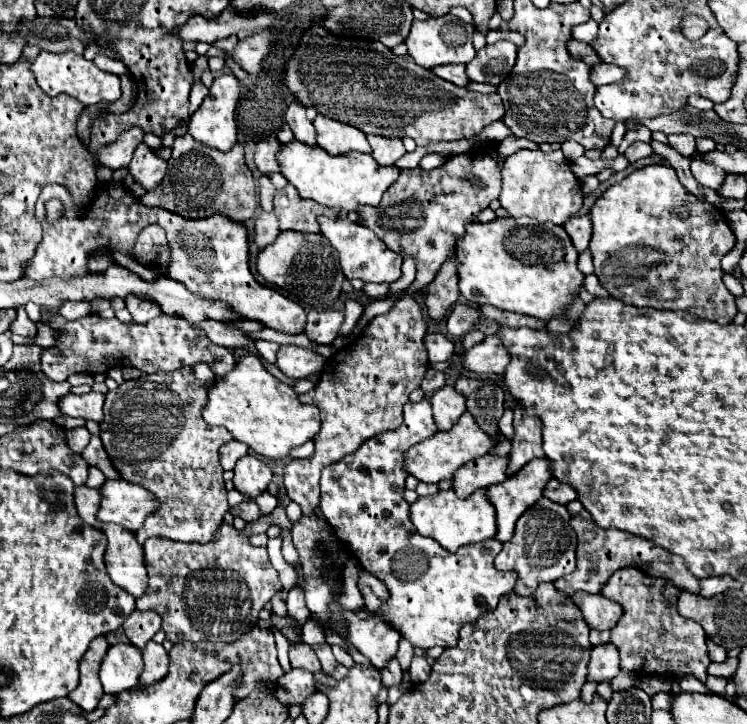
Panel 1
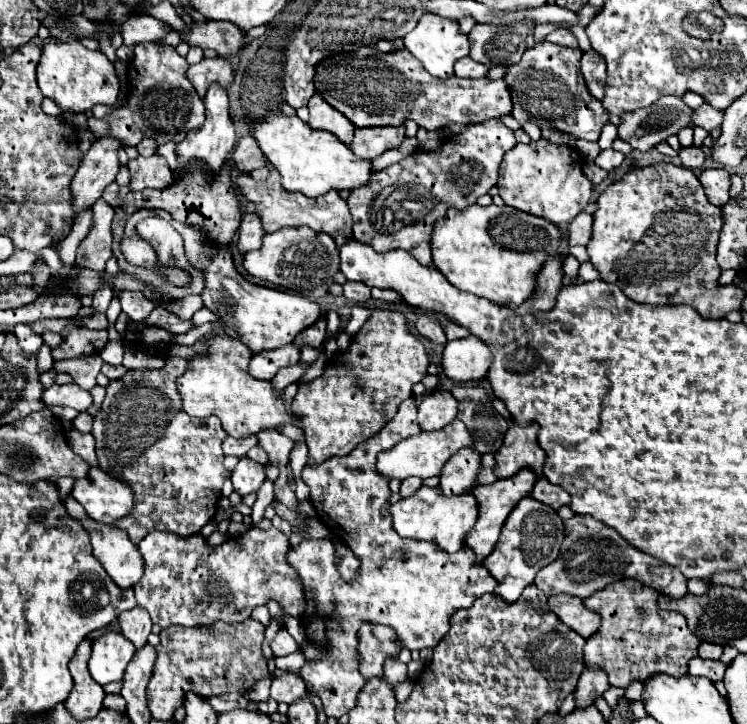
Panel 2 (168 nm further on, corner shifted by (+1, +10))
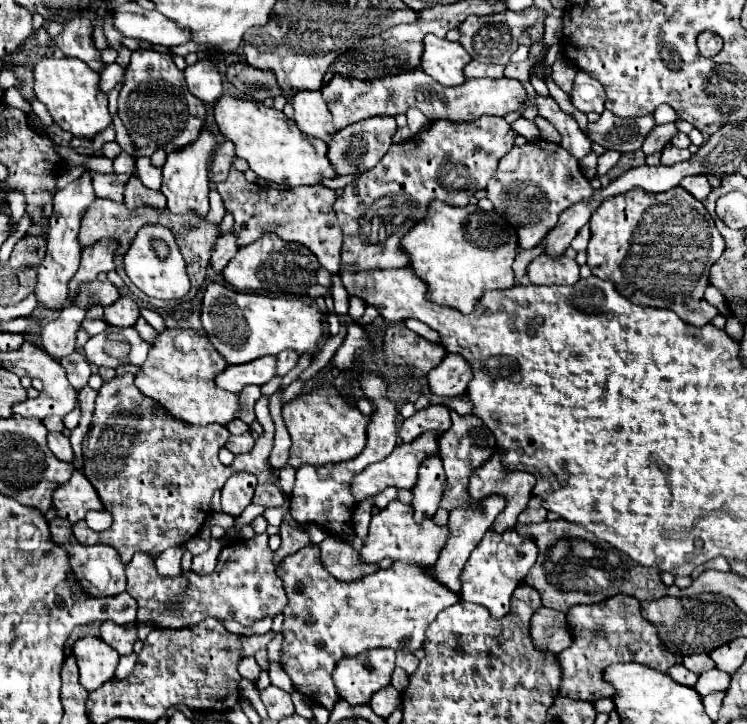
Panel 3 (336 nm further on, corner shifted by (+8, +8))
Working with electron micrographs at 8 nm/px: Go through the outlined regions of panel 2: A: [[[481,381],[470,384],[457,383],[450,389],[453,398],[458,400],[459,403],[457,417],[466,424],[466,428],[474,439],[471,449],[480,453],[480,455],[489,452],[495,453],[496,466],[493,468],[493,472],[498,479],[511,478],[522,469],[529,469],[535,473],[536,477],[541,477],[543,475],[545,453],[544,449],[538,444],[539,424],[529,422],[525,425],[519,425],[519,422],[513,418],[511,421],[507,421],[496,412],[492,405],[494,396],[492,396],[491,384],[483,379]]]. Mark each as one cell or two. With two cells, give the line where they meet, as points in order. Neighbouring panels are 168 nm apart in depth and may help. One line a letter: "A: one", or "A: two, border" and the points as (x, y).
A: two, border (509, 421), (503, 434), (502, 443), (496, 452)

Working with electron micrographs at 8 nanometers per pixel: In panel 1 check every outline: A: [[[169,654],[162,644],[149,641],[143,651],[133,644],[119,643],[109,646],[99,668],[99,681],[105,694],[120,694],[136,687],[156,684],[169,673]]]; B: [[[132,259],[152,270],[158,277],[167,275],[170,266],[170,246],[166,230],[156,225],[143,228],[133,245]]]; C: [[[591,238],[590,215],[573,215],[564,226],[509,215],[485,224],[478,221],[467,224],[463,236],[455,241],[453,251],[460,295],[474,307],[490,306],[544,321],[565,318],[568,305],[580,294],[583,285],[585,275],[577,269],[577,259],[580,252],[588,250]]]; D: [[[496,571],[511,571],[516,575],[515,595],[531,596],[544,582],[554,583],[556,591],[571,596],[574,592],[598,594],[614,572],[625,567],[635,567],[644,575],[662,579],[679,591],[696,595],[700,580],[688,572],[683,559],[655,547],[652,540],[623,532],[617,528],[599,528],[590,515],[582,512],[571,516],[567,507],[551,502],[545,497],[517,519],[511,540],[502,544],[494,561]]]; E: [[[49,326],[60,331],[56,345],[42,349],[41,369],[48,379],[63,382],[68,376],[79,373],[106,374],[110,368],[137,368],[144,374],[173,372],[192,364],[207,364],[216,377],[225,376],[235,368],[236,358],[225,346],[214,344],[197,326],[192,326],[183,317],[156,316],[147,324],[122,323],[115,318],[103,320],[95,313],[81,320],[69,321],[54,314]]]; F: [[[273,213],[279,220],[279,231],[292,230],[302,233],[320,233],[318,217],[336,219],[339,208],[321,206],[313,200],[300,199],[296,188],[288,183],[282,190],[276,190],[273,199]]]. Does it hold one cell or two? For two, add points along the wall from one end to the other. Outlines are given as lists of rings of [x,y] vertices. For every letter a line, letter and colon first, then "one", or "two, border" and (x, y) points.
A: two, border (142, 651), (143, 666), (138, 675), (138, 686)
B: one
C: two, border (563, 226), (574, 245), (574, 249), (578, 253)
D: two, border (572, 516), (569, 522), (576, 536), (575, 566), (571, 572), (560, 576), (553, 582)
E: one
F: one

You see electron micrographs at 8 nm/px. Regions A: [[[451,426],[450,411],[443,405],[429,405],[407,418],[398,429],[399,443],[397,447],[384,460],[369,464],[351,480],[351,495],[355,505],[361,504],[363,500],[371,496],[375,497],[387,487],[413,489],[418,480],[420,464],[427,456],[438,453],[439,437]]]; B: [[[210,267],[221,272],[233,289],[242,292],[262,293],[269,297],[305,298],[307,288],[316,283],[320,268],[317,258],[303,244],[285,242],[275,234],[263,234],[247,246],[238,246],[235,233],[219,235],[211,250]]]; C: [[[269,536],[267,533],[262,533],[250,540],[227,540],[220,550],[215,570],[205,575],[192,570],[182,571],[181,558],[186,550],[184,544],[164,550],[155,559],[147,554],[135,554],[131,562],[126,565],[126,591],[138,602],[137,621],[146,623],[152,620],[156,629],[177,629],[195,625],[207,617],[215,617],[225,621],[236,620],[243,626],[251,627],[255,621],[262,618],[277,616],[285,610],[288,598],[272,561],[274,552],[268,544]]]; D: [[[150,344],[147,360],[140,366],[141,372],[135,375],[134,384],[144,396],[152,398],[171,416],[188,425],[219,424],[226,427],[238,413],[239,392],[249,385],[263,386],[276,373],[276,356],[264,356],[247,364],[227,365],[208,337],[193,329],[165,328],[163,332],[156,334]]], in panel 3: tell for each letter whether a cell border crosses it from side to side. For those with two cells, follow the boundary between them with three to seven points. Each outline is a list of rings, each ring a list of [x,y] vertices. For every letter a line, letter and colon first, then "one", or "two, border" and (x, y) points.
A: two, border (440, 434), (434, 430), (429, 430), (411, 441), (399, 442)
B: two, border (240, 247), (222, 268), (222, 272)
C: two, border (155, 559), (155, 569), (162, 576), (174, 577), (181, 570)
D: two, border (228, 365), (213, 378), (213, 381), (219, 387), (237, 395)

